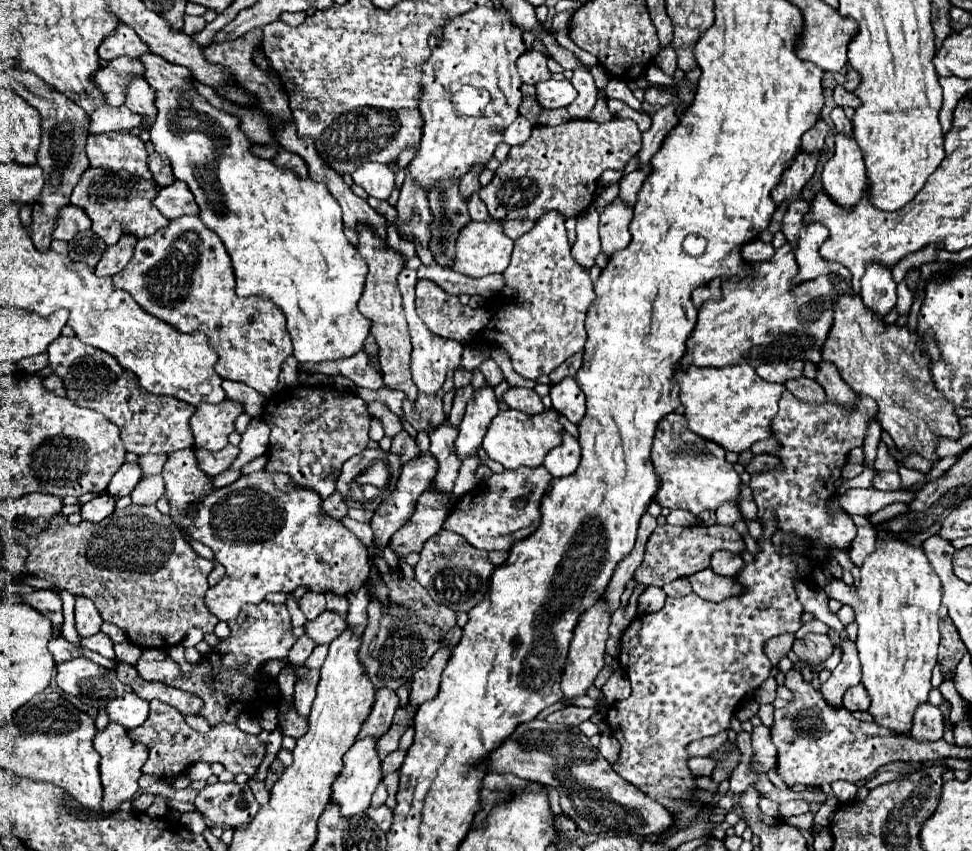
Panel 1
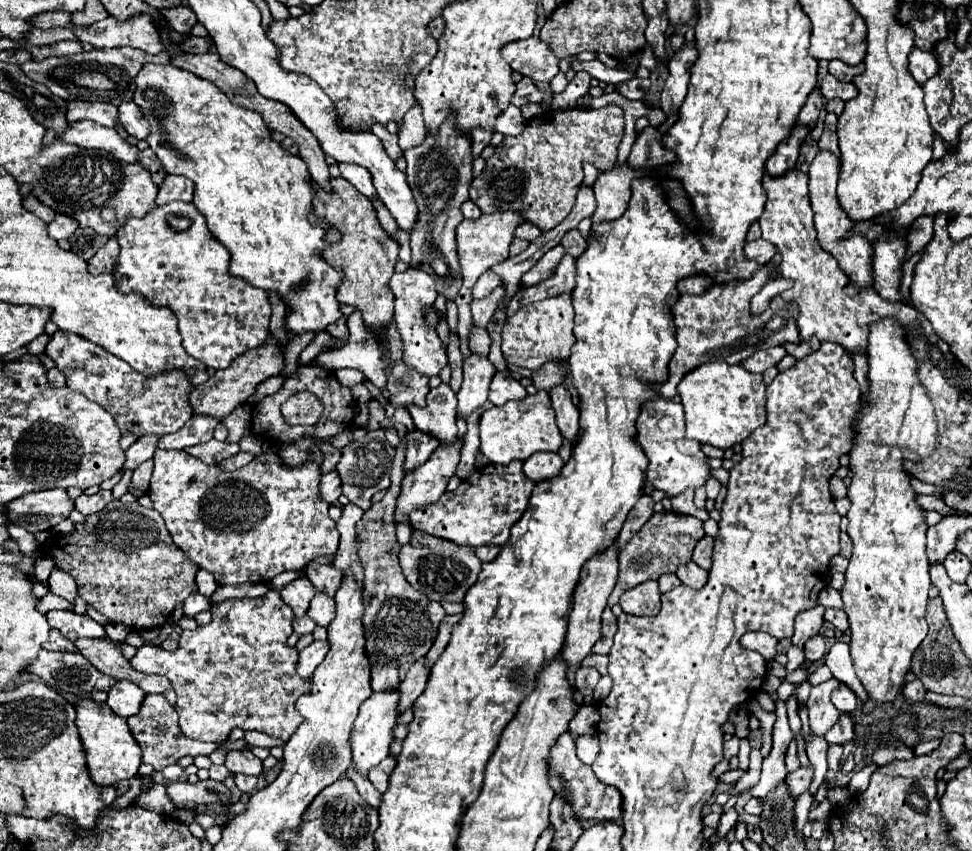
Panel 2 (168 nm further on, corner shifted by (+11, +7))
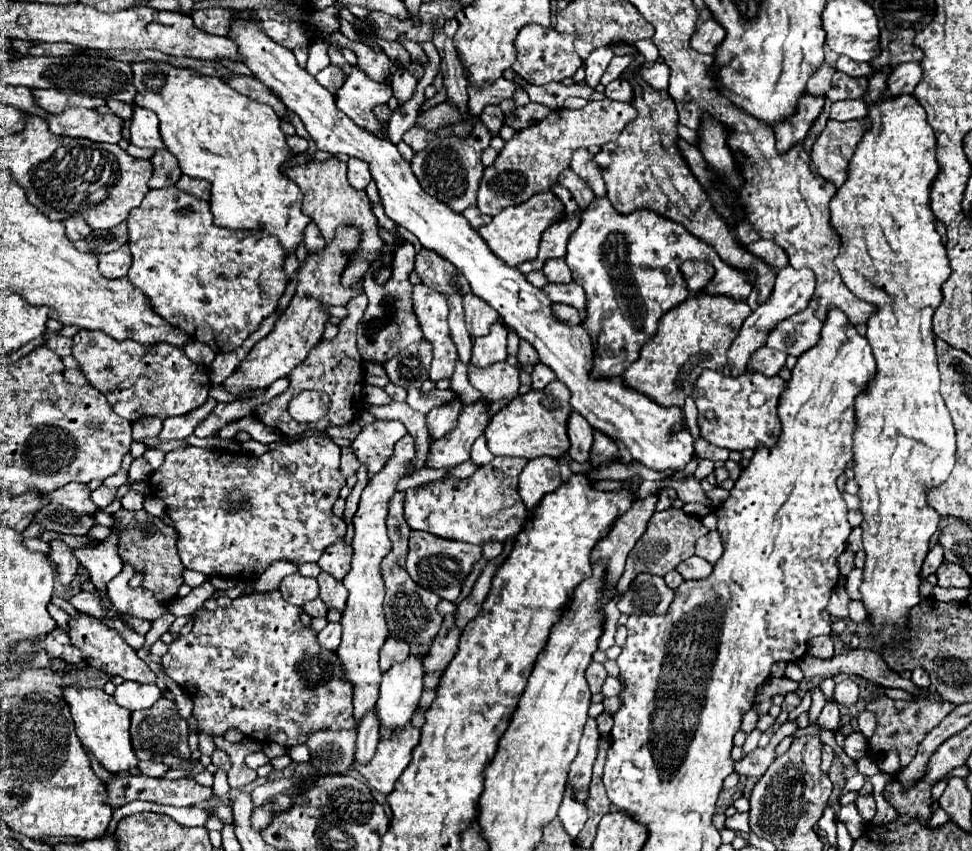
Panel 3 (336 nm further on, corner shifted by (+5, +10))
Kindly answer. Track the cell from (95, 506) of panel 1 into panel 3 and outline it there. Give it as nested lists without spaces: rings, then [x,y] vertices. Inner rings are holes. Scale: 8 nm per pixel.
[[[101,485],[99,489],[95,489],[95,491],[91,493],[91,499],[93,499],[93,503],[95,503],[99,509],[105,509],[105,507],[113,501],[113,497],[115,497],[115,489],[109,489],[109,487],[105,487],[105,485]]]

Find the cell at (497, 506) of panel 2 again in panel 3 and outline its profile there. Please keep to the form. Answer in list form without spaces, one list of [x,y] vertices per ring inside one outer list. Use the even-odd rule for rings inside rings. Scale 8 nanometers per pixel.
[[[495,457],[467,479],[447,475],[445,483],[427,487],[423,491],[407,489],[405,519],[409,527],[475,545],[483,545],[487,541],[503,543],[507,537],[517,537],[527,519],[527,507],[523,505],[517,489],[519,473],[525,463],[527,461],[523,461],[523,457]]]

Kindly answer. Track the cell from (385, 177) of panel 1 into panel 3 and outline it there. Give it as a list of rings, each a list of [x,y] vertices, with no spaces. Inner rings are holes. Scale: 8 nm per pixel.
[[[349,159],[347,165],[349,165],[349,173],[347,173],[349,175],[349,183],[355,189],[365,189],[369,185],[369,181],[371,181],[369,167],[359,159]]]

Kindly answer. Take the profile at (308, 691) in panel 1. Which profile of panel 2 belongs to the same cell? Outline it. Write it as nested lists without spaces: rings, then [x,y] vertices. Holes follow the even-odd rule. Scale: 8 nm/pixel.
[[[315,640],[313,644],[309,644],[305,650],[299,652],[297,674],[303,676],[303,678],[309,678],[313,674],[313,670],[323,662],[327,652],[329,652],[329,642],[327,640]]]

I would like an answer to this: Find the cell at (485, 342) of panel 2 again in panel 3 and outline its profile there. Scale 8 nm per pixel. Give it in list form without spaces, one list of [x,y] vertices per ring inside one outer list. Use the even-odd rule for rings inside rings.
[[[467,293],[463,297],[463,307],[465,307],[465,325],[473,339],[487,335],[491,331],[491,325],[499,317],[499,313],[495,309],[491,309],[491,305],[487,305],[483,299],[475,297],[473,293]]]

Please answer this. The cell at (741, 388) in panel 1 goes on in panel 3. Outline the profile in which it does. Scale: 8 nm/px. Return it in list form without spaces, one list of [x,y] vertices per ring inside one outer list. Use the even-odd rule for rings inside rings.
[[[703,369],[693,389],[693,399],[699,409],[701,437],[729,451],[755,449],[759,445],[773,447],[781,433],[777,401],[783,389],[785,381],[777,375],[767,377],[763,373],[745,371],[739,377],[731,377],[713,369]]]

